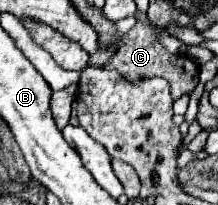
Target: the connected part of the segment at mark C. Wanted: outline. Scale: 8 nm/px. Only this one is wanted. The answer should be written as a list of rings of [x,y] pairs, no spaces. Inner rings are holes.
[[[136,22],[136,26],[124,36],[118,54],[106,66],[120,70],[120,74],[124,74],[124,78],[128,78],[128,80],[142,80],[142,78],[152,78],[152,76],[166,78],[170,84],[172,96],[176,100],[180,94],[194,90],[194,86],[198,82],[198,64],[192,62],[186,54],[178,54],[178,56],[168,54],[156,40],[156,28],[158,26],[154,26],[154,24],[144,26],[144,24]]]

